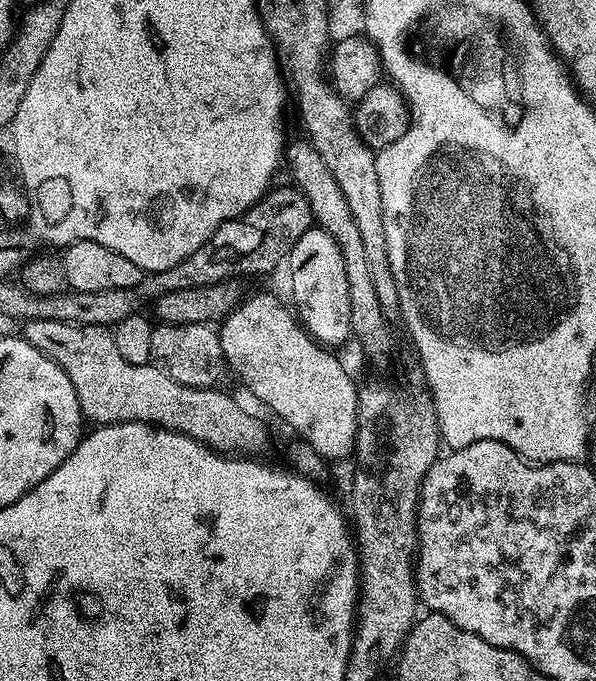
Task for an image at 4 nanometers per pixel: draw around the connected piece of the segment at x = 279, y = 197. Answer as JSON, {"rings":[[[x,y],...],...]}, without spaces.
{"rings":[[[290,184],[275,188],[266,192],[263,199],[249,208],[244,218],[223,223],[210,240],[194,250],[189,257],[178,262],[177,266],[164,271],[145,273],[142,281],[134,286],[136,296],[141,296],[145,302],[154,302],[174,290],[217,284],[222,280],[240,278],[236,276],[252,276],[256,272],[274,269],[278,262],[295,251],[298,239],[315,223],[309,202],[299,188]]]}

